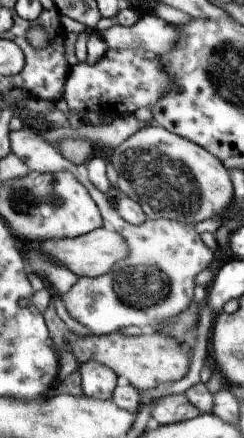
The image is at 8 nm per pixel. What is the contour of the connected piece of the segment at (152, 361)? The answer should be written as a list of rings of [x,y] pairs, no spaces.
[[[50,286],[46,288],[52,293],[50,305],[43,313],[46,327],[50,334],[49,339],[58,353],[61,353],[62,350],[71,352],[79,367],[82,367],[88,361],[100,362],[102,365],[110,367],[118,377],[122,375],[127,377],[128,381],[141,393],[146,389],[158,387],[160,383],[179,381],[188,373],[188,367],[190,367],[191,362],[191,349],[186,349],[176,339],[165,336],[160,332],[144,332],[138,336],[126,336],[118,331],[103,336],[78,337],[59,318],[58,312],[54,307],[54,289]]]

